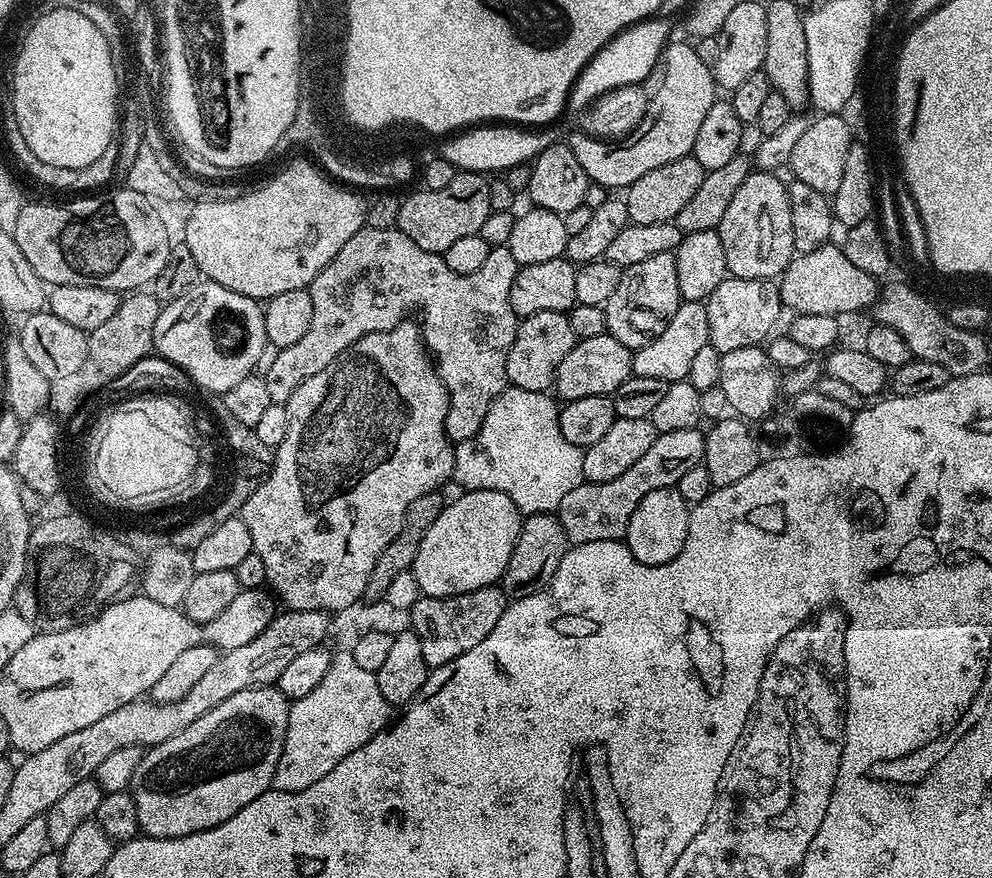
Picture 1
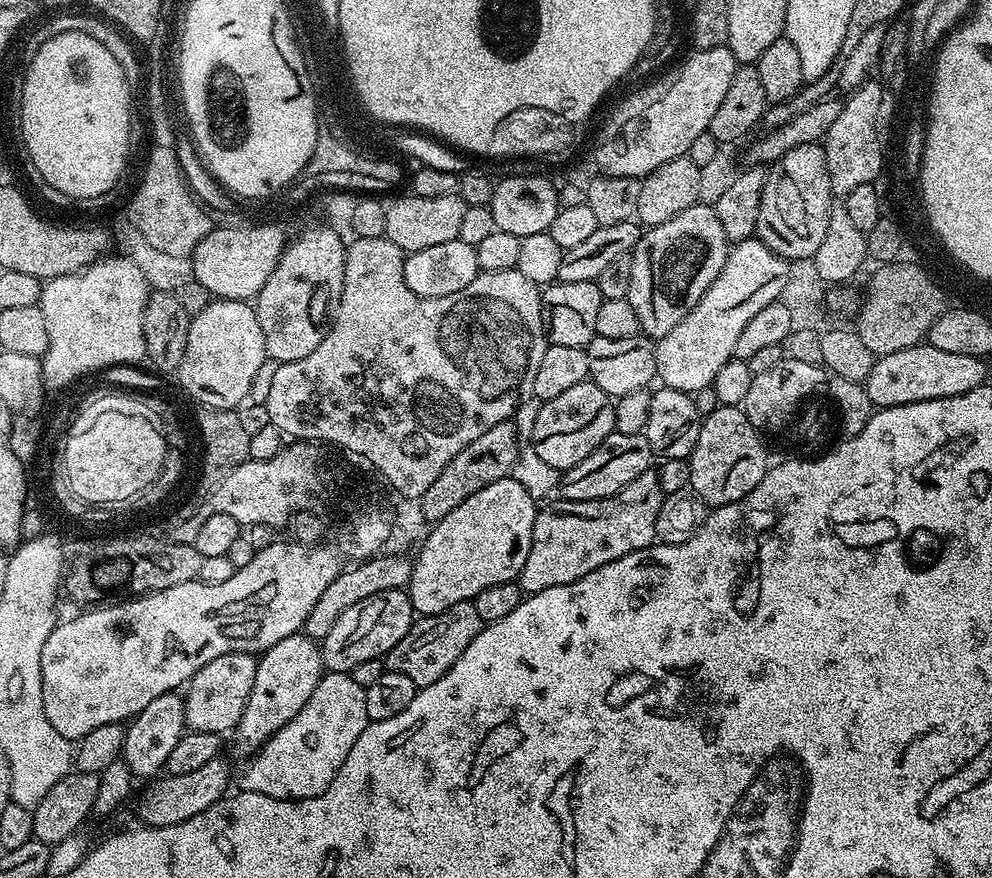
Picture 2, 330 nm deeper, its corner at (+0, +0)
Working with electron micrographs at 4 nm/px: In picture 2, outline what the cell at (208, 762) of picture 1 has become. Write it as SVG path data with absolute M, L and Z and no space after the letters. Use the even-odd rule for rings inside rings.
M303 631L295 632L290 638L282 638L282 642L274 642L274 646L267 648L257 659L254 690L234 729L237 746L247 754L263 748L269 736L282 730L282 726L286 726L286 722L290 722L290 718L310 702L310 694L314 694L314 686L318 686L325 671L320 644L305 636Z

